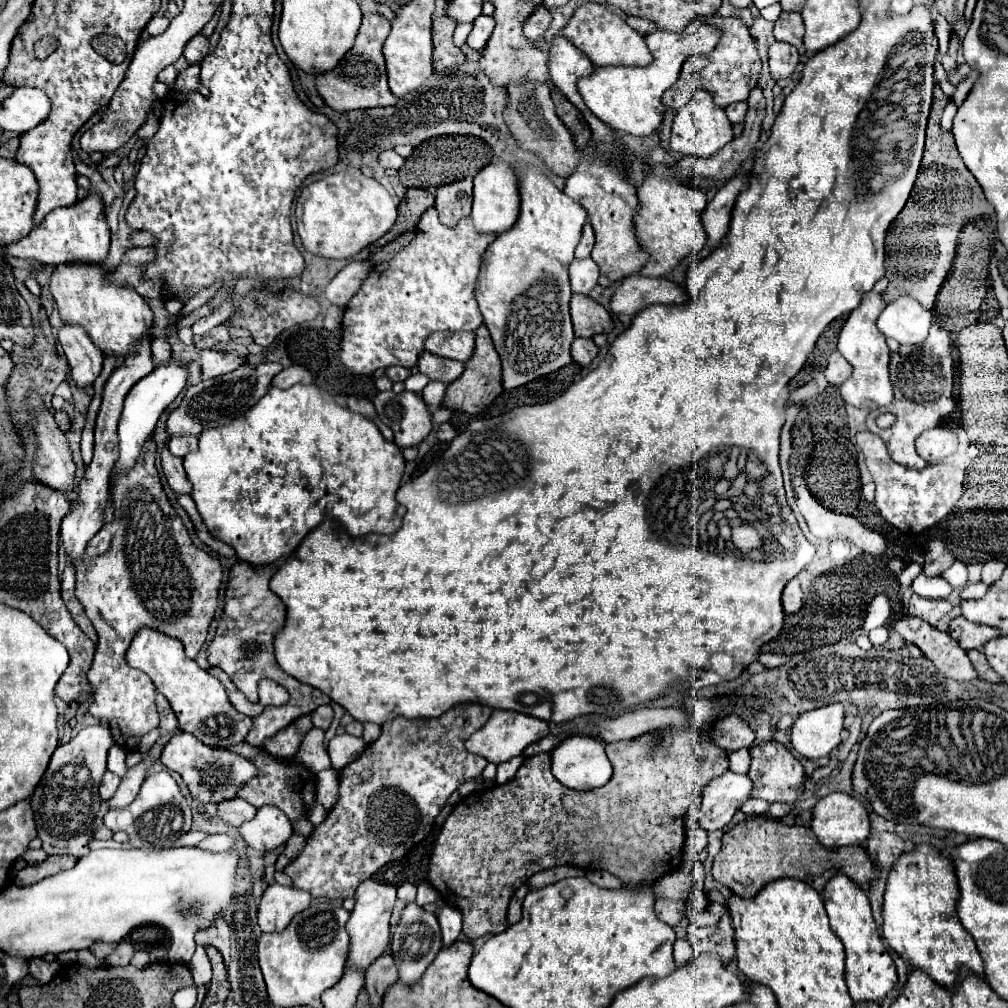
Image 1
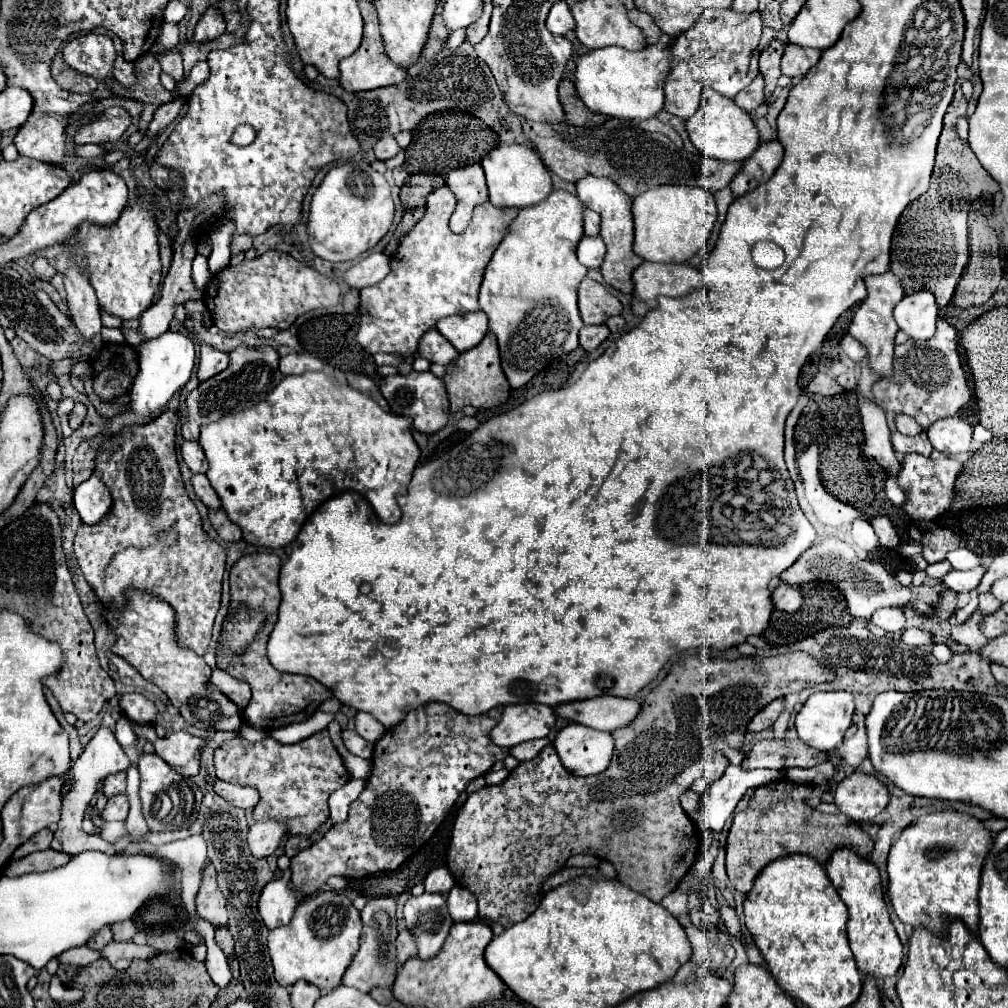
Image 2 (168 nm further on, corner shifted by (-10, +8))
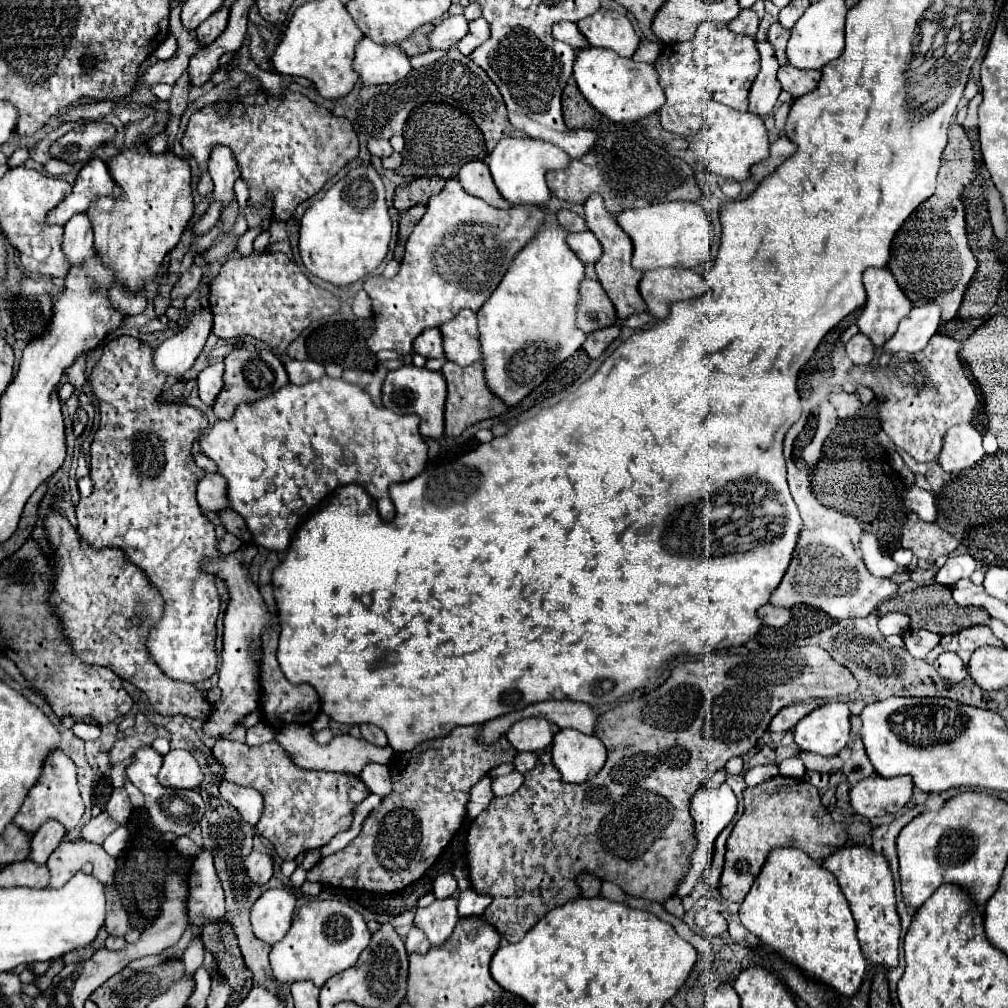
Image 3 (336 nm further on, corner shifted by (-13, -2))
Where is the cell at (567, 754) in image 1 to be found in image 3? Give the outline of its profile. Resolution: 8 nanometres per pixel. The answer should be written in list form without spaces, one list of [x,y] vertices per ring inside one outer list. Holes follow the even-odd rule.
[[[563,728],[553,738],[551,758],[565,782],[581,784],[603,768],[607,750],[597,736]]]

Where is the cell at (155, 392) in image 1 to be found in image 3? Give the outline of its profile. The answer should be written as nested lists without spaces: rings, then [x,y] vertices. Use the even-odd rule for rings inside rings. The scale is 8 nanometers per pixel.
[[[197,306],[183,332],[167,338],[153,352],[153,364],[169,378],[181,378],[203,350],[213,328],[213,312],[207,306]]]

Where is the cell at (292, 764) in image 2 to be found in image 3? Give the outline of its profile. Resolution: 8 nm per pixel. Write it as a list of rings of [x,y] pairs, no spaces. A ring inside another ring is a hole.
[[[217,740],[213,754],[225,768],[223,780],[239,786],[251,786],[261,792],[265,808],[259,820],[259,834],[273,844],[283,860],[295,860],[301,852],[329,844],[337,832],[351,826],[355,806],[371,794],[359,776],[303,770],[295,766],[277,742],[247,746],[241,742]]]

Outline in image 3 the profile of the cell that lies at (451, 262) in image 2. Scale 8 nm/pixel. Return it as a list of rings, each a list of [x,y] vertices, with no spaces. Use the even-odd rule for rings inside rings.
[[[457,178],[447,180],[445,188],[433,198],[429,198],[423,218],[415,224],[407,240],[399,272],[393,278],[369,276],[365,280],[365,292],[373,302],[373,314],[377,324],[373,336],[367,340],[369,350],[395,350],[397,354],[409,354],[413,348],[413,340],[417,338],[417,334],[421,334],[421,330],[445,324],[463,308],[477,312],[499,286],[517,252],[527,246],[527,242],[537,234],[543,218],[545,214],[539,206],[513,206],[509,210],[499,210],[489,206],[485,200],[467,194],[457,182]]]

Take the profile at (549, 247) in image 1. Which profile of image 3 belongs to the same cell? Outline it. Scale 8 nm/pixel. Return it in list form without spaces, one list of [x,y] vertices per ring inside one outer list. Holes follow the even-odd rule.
[[[561,226],[541,228],[517,254],[497,290],[477,312],[485,384],[507,406],[521,402],[557,364],[575,354],[587,338],[575,326],[575,304],[585,268],[567,246],[567,234]]]

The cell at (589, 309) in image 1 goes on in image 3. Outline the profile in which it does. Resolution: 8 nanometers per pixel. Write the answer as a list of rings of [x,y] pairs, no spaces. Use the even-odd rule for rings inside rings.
[[[583,280],[579,286],[577,302],[577,326],[589,334],[599,328],[607,328],[617,320],[615,308],[597,280]]]

